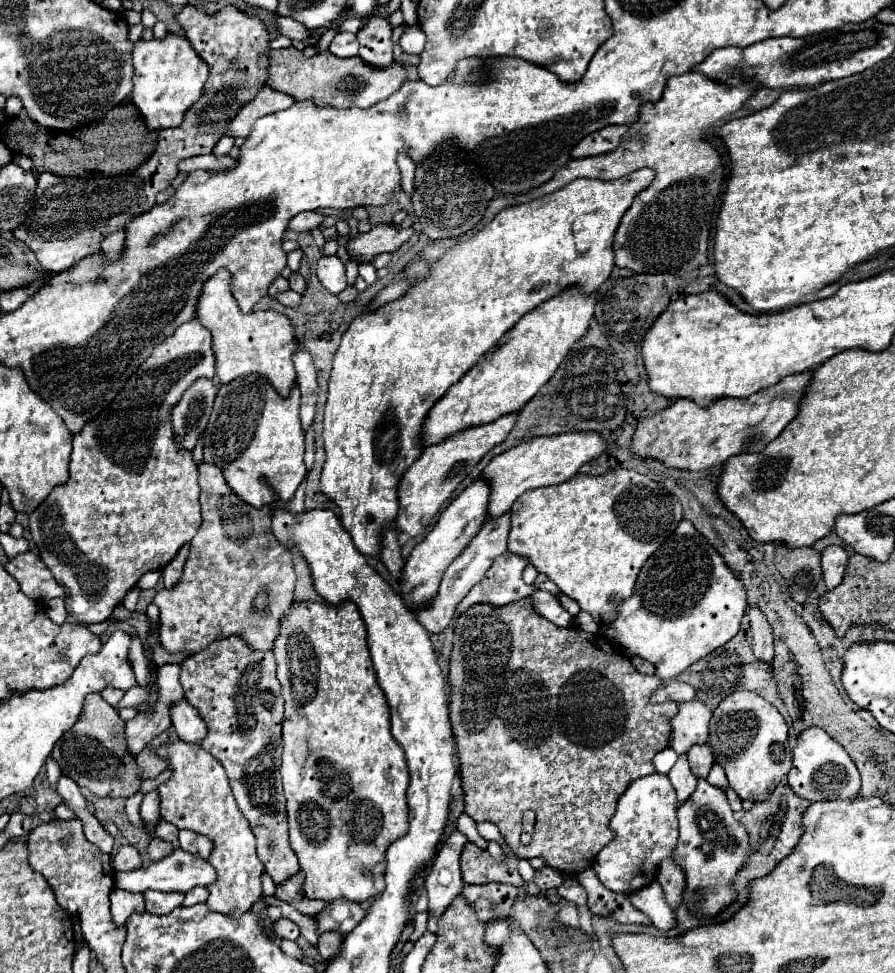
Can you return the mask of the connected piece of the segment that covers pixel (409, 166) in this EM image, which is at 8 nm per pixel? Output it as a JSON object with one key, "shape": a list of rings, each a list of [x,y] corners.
{"shape":[[[399,154],[397,164],[399,164],[399,170],[401,170],[401,188],[411,198],[411,194],[413,194],[413,180],[415,180],[415,164],[411,162],[411,158],[407,154]]]}

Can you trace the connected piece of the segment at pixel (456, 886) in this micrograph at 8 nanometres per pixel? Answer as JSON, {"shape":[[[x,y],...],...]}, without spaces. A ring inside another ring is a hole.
{"shape":[[[453,832],[439,848],[437,860],[433,860],[429,874],[425,878],[425,888],[429,894],[429,922],[427,930],[437,930],[437,920],[449,908],[453,898],[461,894],[465,882],[461,880],[459,870],[459,854],[465,846],[467,838],[461,832]]]}

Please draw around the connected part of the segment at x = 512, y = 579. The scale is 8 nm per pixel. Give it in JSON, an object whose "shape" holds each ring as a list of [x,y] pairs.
{"shape":[[[503,552],[501,556],[495,558],[495,562],[491,564],[491,568],[487,570],[487,574],[483,576],[483,580],[479,584],[475,584],[469,594],[461,600],[455,618],[469,608],[471,604],[477,602],[489,602],[493,606],[503,606],[515,600],[521,600],[529,594],[535,592],[533,586],[527,586],[523,582],[523,570],[529,566],[527,558],[521,556],[513,556],[513,552]]]}

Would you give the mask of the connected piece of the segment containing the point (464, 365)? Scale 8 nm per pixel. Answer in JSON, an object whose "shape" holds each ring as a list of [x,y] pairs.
{"shape":[[[639,168],[623,178],[617,180],[593,180],[593,178],[577,178],[573,182],[569,182],[567,186],[563,186],[561,190],[555,190],[551,194],[545,194],[541,198],[529,200],[525,204],[515,204],[515,206],[507,206],[501,212],[495,214],[495,218],[491,222],[487,222],[483,228],[479,228],[479,232],[475,232],[469,238],[455,238],[457,244],[449,246],[447,252],[435,260],[435,262],[427,262],[421,260],[419,254],[413,256],[413,260],[405,266],[405,272],[411,276],[411,288],[397,300],[379,306],[377,310],[369,310],[357,318],[351,320],[349,328],[343,334],[343,340],[339,344],[339,350],[335,354],[333,360],[333,370],[331,370],[331,378],[329,378],[329,398],[325,404],[325,420],[323,420],[323,442],[325,442],[325,466],[321,472],[321,492],[325,496],[329,496],[339,508],[341,508],[341,524],[343,528],[351,534],[355,546],[365,554],[365,556],[377,556],[377,542],[379,542],[379,530],[383,526],[391,526],[395,516],[397,516],[397,484],[401,480],[401,476],[407,472],[407,468],[413,464],[413,460],[419,458],[421,450],[419,450],[419,432],[421,432],[421,424],[423,418],[427,416],[427,412],[433,408],[433,404],[449,390],[449,386],[453,386],[473,364],[475,360],[479,360],[489,348],[493,348],[499,338],[529,310],[533,310],[535,306],[539,306],[541,302],[557,296],[559,292],[565,290],[565,286],[571,284],[579,284],[583,288],[583,292],[591,292],[597,290],[611,274],[613,266],[615,266],[615,250],[613,250],[613,236],[615,230],[621,222],[621,216],[629,210],[629,204],[633,204],[633,200],[639,196],[641,190],[645,190],[655,178],[655,170],[653,168]]]}

